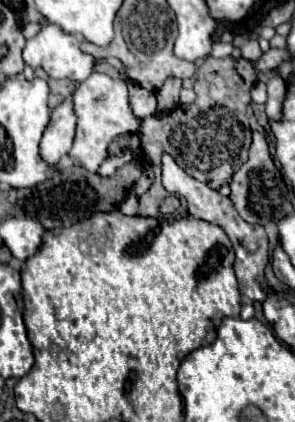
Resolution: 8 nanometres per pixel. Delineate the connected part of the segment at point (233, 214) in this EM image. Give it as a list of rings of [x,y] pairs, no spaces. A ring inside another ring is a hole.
[[[169,155],[163,157],[163,185],[169,193],[177,193],[187,199],[189,213],[193,217],[201,217],[227,233],[235,251],[235,273],[239,267],[239,291],[253,301],[265,301],[269,295],[269,283],[265,277],[265,267],[269,263],[269,241],[265,229],[261,225],[251,225],[243,221],[229,197],[223,197],[215,189],[209,189],[205,183],[189,177]]]

